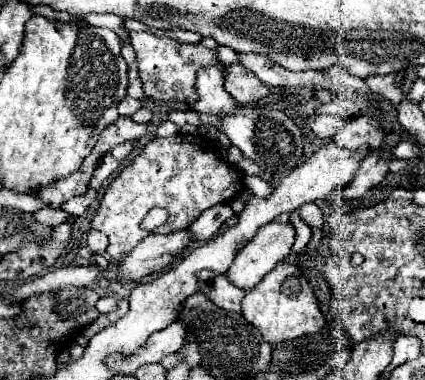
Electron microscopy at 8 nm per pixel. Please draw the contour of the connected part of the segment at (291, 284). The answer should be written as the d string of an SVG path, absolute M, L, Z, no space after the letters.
M279 262L275 270L265 274L265 278L251 290L245 292L245 298L241 302L241 314L263 334L263 338L271 344L293 340L305 334L319 332L325 326L325 318L319 310L317 296L313 292L313 286L309 284L309 278L303 276L301 268L293 262Z

